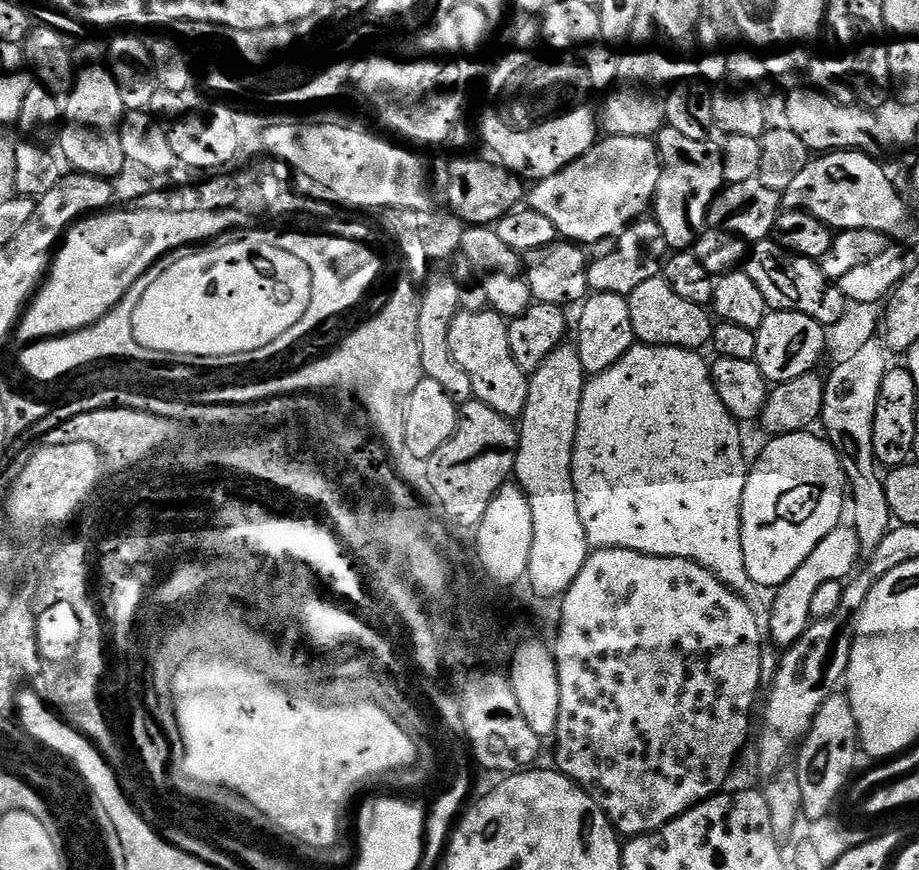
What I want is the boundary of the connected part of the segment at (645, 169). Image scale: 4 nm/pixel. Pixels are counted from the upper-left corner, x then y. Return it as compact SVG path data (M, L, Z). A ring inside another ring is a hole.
M605 135L585 156L579 156L573 164L558 170L558 174L550 174L550 178L535 181L526 196L527 207L533 208L538 214L544 215L554 222L557 233L565 241L589 246L599 240L611 241L620 235L630 224L636 223L645 215L644 212L653 207L658 182L660 181L660 150L655 139L622 138L621 136Z

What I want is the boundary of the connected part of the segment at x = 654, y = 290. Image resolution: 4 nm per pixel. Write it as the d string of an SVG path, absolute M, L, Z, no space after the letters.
M663 275L642 282L642 286L638 286L638 290L634 290L626 299L630 306L630 322L639 343L693 350L704 350L704 347L707 349L711 345L714 320L709 309L703 304L686 302L686 298L681 298Z

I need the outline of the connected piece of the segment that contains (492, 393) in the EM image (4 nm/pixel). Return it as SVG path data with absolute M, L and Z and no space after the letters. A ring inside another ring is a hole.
M460 310L450 326L449 348L454 362L469 375L473 397L490 406L490 410L498 410L498 414L507 420L516 422L526 406L529 377L518 366L518 362L514 362L514 354L510 354L508 326L509 321L495 310Z

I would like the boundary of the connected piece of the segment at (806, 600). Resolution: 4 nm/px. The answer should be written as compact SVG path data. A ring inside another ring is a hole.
M851 526L835 528L830 530L830 534L826 534L826 538L822 538L822 542L818 542L818 546L814 546L810 558L806 558L806 562L802 562L802 566L798 566L798 570L794 570L794 574L790 574L787 582L781 588L775 589L773 596L776 597L771 597L768 609L770 630L767 635L773 640L771 643L777 649L787 650L794 642L798 642L798 638L802 638L802 634L812 620L810 598L814 598L818 586L822 586L822 582L831 580L847 581L857 571L861 556L856 531Z

